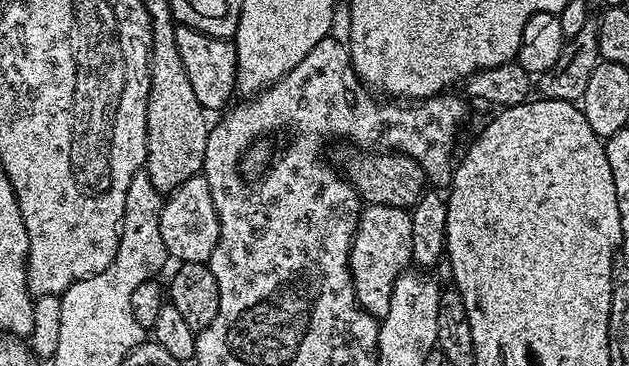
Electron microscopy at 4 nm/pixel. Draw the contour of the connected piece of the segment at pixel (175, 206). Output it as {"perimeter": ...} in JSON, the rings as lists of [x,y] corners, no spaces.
{"perimeter":[[[198,174],[185,180],[169,194],[159,213],[160,233],[167,254],[177,262],[209,262],[219,242],[219,217],[212,201],[211,188],[205,176]]]}

